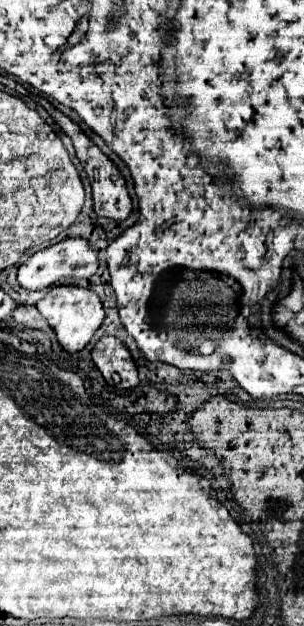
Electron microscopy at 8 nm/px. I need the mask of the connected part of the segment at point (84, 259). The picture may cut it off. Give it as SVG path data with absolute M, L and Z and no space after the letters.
M71 237L71 239L65 239L61 243L39 249L35 255L31 255L19 267L17 279L19 279L23 289L37 291L37 289L45 289L45 287L55 285L63 277L85 277L85 279L89 279L91 275L97 273L97 267L99 267L99 259L97 259L97 253L93 251L93 247L89 245L89 241L83 237Z

